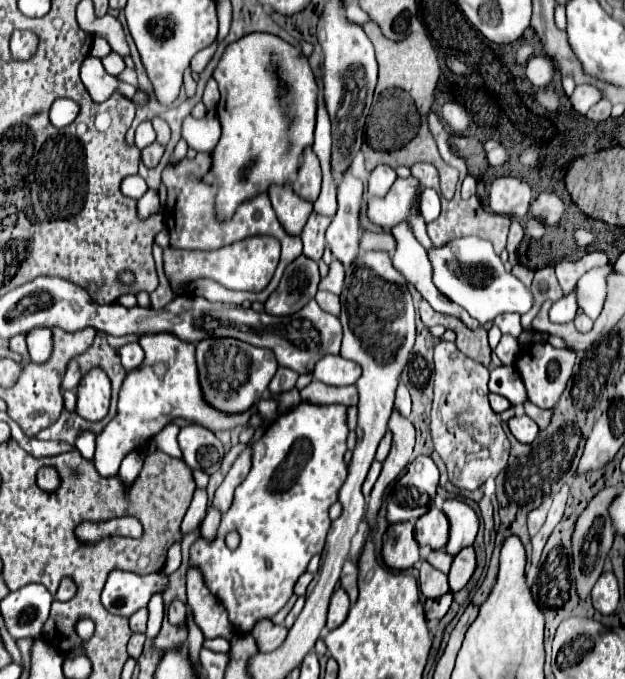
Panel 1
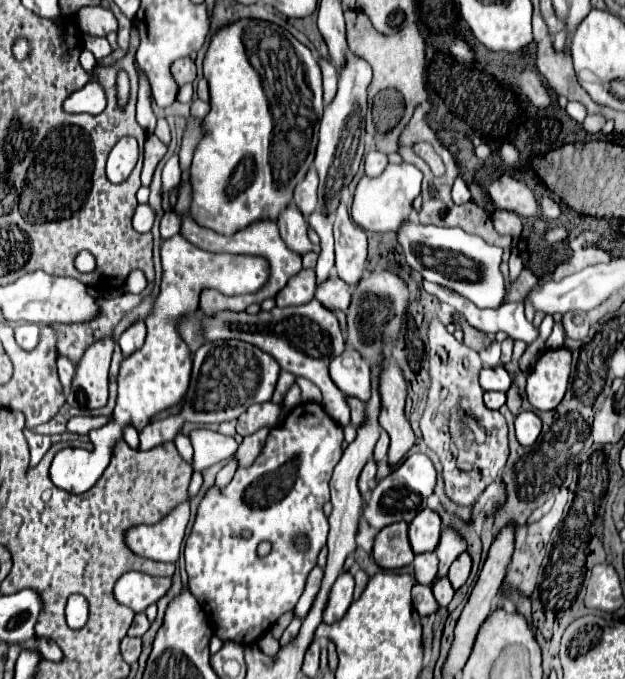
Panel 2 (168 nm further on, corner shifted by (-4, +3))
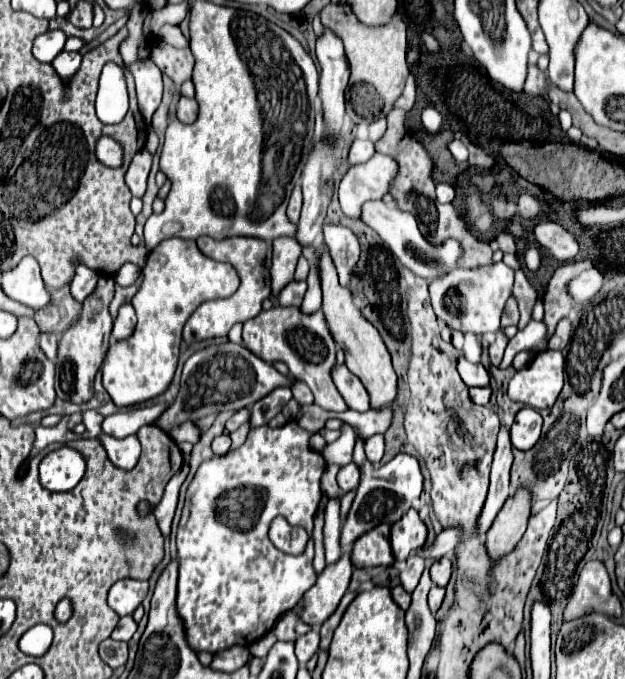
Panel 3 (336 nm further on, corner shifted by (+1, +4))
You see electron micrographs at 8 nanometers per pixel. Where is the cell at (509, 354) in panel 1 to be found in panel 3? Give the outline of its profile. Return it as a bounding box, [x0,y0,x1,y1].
[489,333,507,367]

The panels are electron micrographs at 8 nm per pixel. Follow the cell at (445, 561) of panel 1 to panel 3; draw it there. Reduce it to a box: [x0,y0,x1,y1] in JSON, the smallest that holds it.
[401,553,425,593]

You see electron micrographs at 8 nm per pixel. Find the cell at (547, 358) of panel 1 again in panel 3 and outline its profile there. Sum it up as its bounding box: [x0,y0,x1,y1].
[509,351,565,409]

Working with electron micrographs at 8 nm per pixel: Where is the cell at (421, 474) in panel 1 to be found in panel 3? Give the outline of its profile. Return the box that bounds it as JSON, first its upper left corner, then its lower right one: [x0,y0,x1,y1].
[341,435,423,549]

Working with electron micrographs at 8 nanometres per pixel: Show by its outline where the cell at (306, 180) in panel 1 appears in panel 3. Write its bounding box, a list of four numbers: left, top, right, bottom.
[287,185,303,223]

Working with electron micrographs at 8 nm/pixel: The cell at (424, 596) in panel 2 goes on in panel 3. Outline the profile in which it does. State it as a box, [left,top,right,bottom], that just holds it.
[393,585,411,611]

